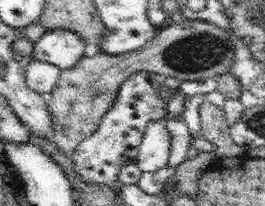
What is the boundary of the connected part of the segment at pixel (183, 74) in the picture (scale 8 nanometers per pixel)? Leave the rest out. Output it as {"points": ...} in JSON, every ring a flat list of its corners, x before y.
{"points":[[205,20,173,22,139,49,109,55,99,51,93,57,83,56,75,67,60,70,47,108,53,118,53,142,65,155,72,155,82,140,97,130,105,113,113,106,121,84,134,73,145,70,155,75,183,80,206,80,229,71,234,58,230,36,220,27]]}

